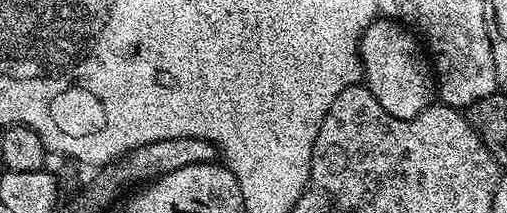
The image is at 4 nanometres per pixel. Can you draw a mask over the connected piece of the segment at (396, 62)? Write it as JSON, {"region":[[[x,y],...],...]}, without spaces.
{"region":[[[378,17],[361,38],[361,69],[364,86],[391,117],[410,119],[427,109],[435,99],[435,71],[420,38],[396,19]]]}

